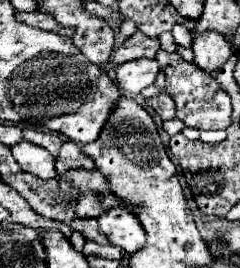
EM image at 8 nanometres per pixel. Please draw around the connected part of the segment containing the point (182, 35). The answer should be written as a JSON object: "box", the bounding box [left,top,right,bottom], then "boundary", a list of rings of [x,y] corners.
{"box":[172,24,192,46],"boundary":[[[174,24],[172,34],[174,34],[176,44],[180,44],[180,46],[190,46],[192,44],[192,40],[188,38],[188,30],[184,28],[184,24]]]}

